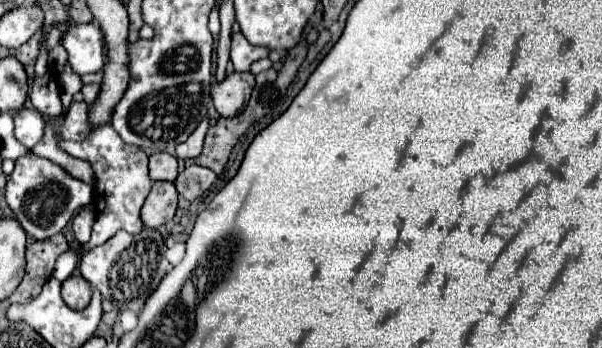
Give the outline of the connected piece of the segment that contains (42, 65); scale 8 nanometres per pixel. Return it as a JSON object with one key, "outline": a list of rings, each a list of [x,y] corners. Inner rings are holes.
{"outline":[[[40,44],[39,53],[35,62],[35,74],[43,76],[48,70],[48,50],[43,44]]]}

